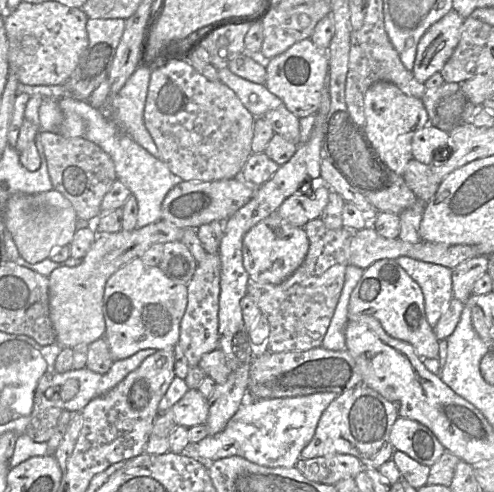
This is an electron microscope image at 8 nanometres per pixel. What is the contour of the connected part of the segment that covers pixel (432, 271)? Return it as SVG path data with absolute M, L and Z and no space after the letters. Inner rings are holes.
M406 256L398 257L396 262L421 288L426 320L433 329L453 298L453 269Z

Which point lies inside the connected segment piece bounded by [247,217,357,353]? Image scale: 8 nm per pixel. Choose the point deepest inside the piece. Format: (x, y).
(299, 310)

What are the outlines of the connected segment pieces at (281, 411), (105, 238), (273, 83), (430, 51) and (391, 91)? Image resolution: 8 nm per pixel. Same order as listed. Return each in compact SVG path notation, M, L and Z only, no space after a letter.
M247 392L244 404L228 421L225 429L188 445L180 453L200 462L211 463L218 459L240 456L254 464L265 467L294 467L301 451L312 439L319 419L339 394L321 392L306 396L253 400Z
M160 220L132 231L121 230L111 234L100 234L100 232L97 232L96 235L98 237L79 265L55 269L49 276L48 294L49 315L56 333L56 343L63 348L73 349L77 345L90 345L94 341L103 338L106 331L103 314L103 297L107 281L115 272L132 259L140 258L152 245L180 241L183 235L183 229L184 228L177 227L172 223Z
M310 38L293 44L280 55L269 60L266 66L265 87L277 96L298 119L315 114L321 102L321 94L327 86L328 59L326 51L317 48Z
M451 9L421 37L411 70L418 82L424 84L432 75L440 73L459 43L464 20Z
M379 81L364 95L366 137L379 158L395 173L403 175L412 159L411 142L414 134L429 124L428 113L422 99L405 95L390 82Z

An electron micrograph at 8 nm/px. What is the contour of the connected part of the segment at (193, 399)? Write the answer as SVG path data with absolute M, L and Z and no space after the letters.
M188 389L185 395L170 409L165 411L177 426L190 428L206 423L208 418L208 402L197 389Z

